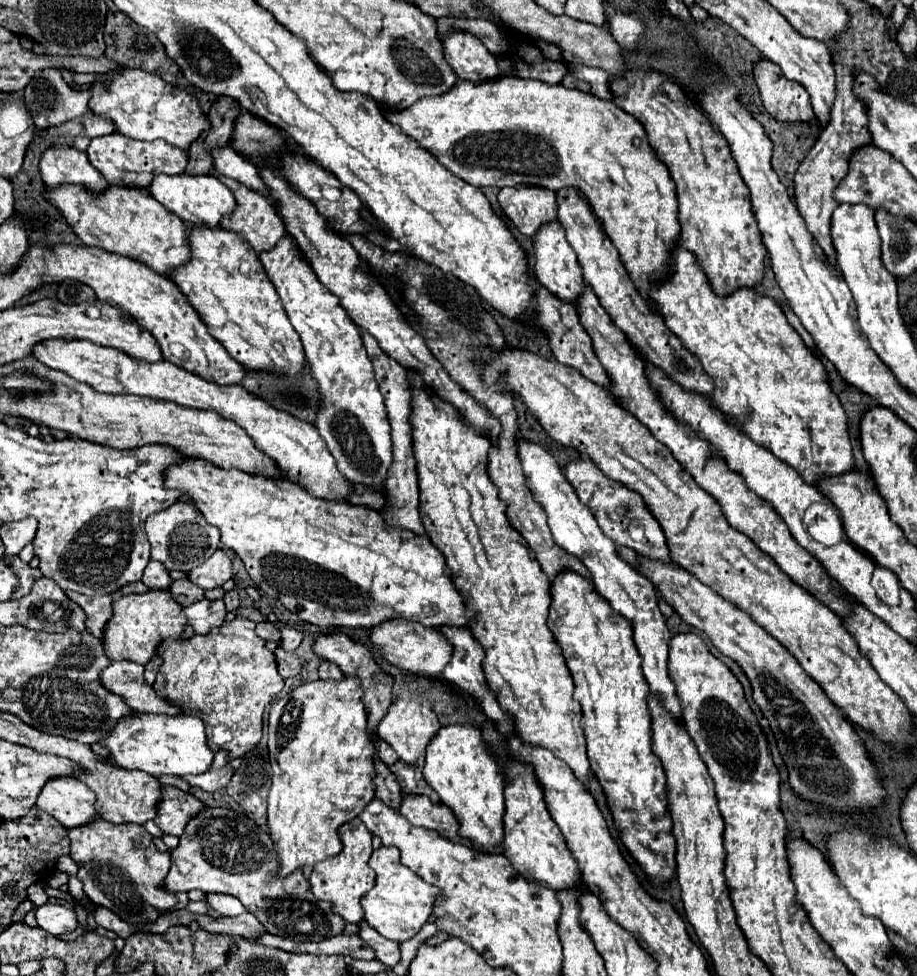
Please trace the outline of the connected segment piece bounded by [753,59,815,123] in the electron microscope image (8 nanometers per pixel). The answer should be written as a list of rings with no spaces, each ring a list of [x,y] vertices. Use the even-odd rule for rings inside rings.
[[[761,59],[753,69],[755,83],[759,87],[763,107],[779,121],[813,121],[813,109],[809,101],[809,93],[801,89],[799,83],[789,81],[779,65],[773,61]]]

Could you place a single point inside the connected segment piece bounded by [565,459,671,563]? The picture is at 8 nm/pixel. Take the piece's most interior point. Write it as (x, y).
(622, 513)

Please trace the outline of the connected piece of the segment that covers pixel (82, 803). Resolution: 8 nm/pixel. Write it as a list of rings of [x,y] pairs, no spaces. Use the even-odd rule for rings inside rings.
[[[59,777],[43,787],[37,807],[53,815],[67,829],[73,829],[99,817],[95,801],[95,793],[85,783],[73,777]]]

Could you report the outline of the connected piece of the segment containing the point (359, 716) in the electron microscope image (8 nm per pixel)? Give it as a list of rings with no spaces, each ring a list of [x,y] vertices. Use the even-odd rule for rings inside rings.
[[[343,677],[343,681],[309,681],[289,695],[277,699],[269,711],[269,761],[273,767],[273,785],[269,793],[269,829],[275,851],[281,857],[279,875],[289,875],[297,867],[315,865],[335,857],[343,845],[339,841],[339,825],[355,819],[375,797],[375,743],[367,729],[367,709],[361,701],[363,689],[359,679]]]

